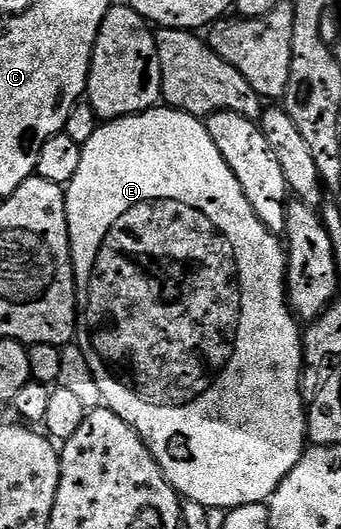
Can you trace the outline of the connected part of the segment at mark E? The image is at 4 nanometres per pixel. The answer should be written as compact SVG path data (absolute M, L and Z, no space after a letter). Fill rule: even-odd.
M152 108L145 111L144 114L130 114L128 118L113 118L104 121L99 130L93 132L93 136L89 136L89 140L83 145L81 164L77 167L77 176L73 176L73 180L67 183L65 187L67 223L69 224L69 236L71 237L71 259L75 265L77 345L81 348L81 352L85 352L85 360L89 360L89 368L97 380L97 388L101 388L102 405L106 409L112 410L117 416L121 416L121 420L125 420L125 424L129 424L137 431L143 443L149 448L151 455L157 460L157 464L163 470L163 474L169 480L171 487L179 493L180 499L196 502L215 512L218 512L218 510L226 512L235 510L238 506L244 506L245 504L266 503L271 495L275 493L275 489L285 480L285 476L289 476L289 472L293 472L297 460L301 460L303 451L308 445L307 411L301 389L303 384L303 334L301 333L300 323L295 315L291 313L287 300L287 252L280 235L275 234L269 228L265 228L261 224L261 220L257 220L249 200L245 200L245 192L241 188L241 184L237 184L237 176L233 176L229 164L225 164L221 152L217 152L217 144L213 144L206 125L200 119L193 117L192 114L170 108L159 109ZM231 262L235 262L236 268L239 269L239 307L236 310L234 304L227 302L226 296L223 295L223 281L227 278L227 269L230 268Z

